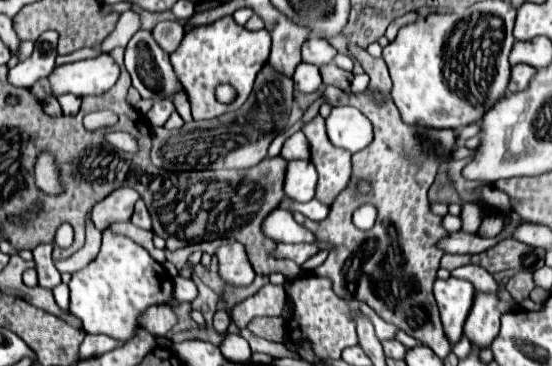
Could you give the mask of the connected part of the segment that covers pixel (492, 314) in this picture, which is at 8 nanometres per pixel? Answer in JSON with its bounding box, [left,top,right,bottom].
[464,284,512,348]

